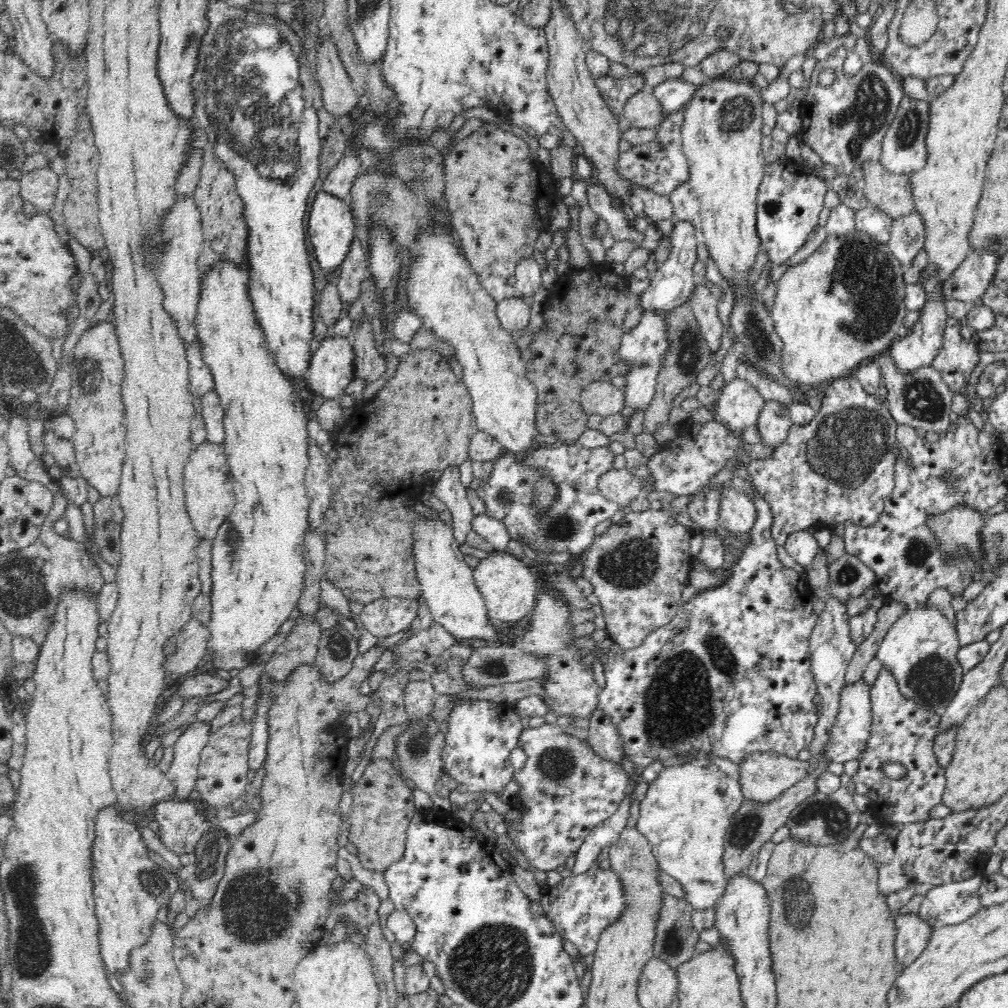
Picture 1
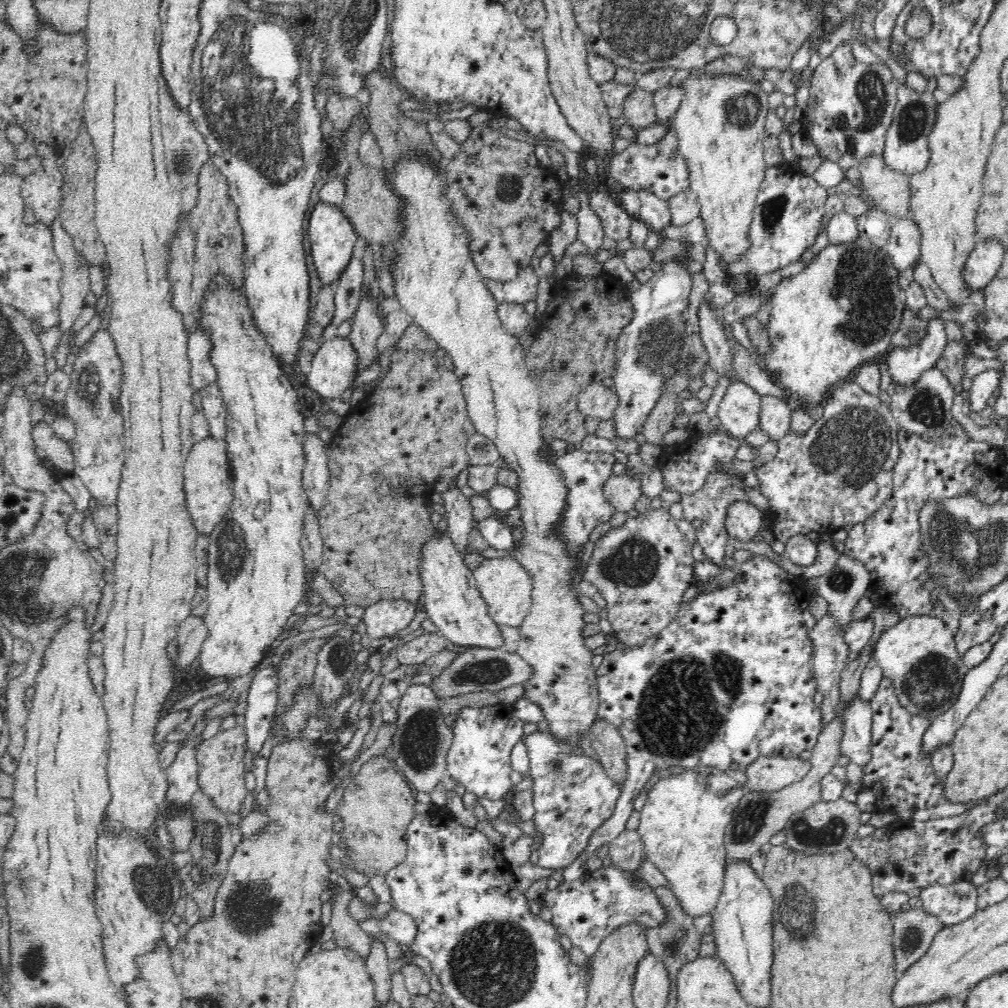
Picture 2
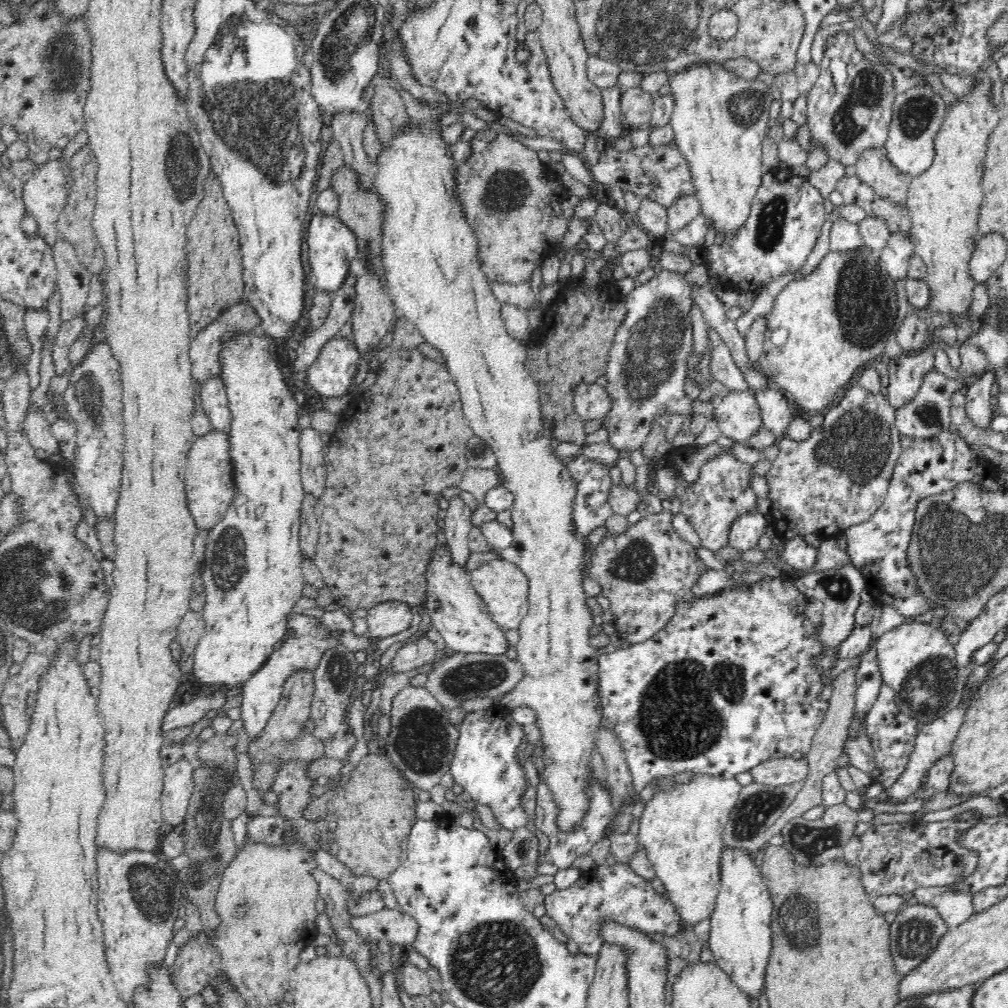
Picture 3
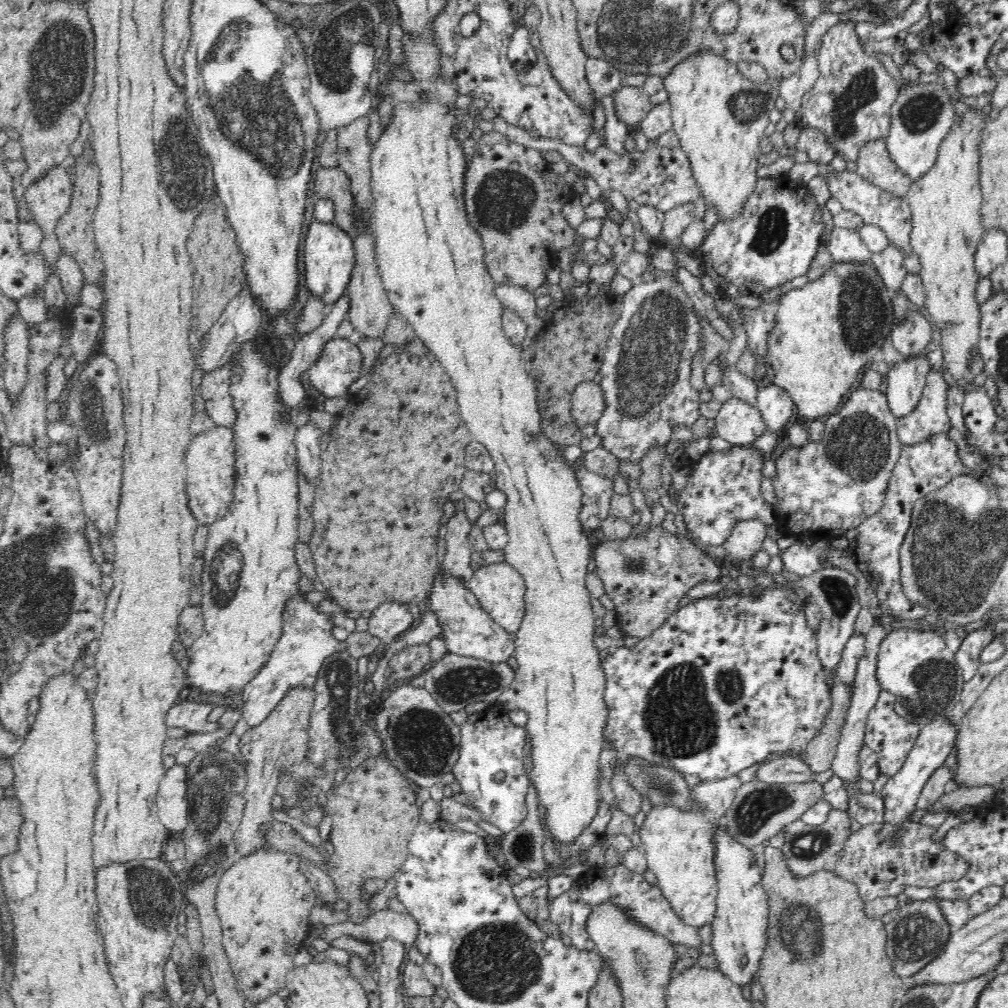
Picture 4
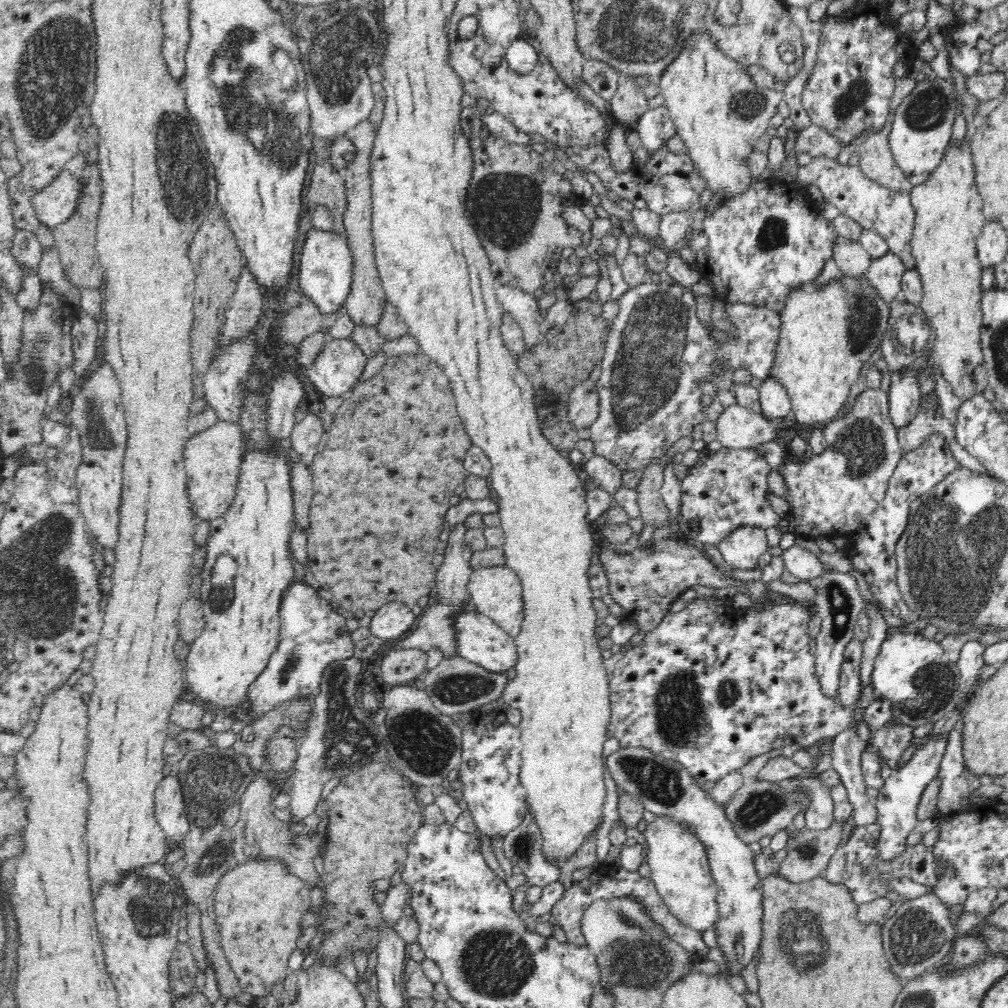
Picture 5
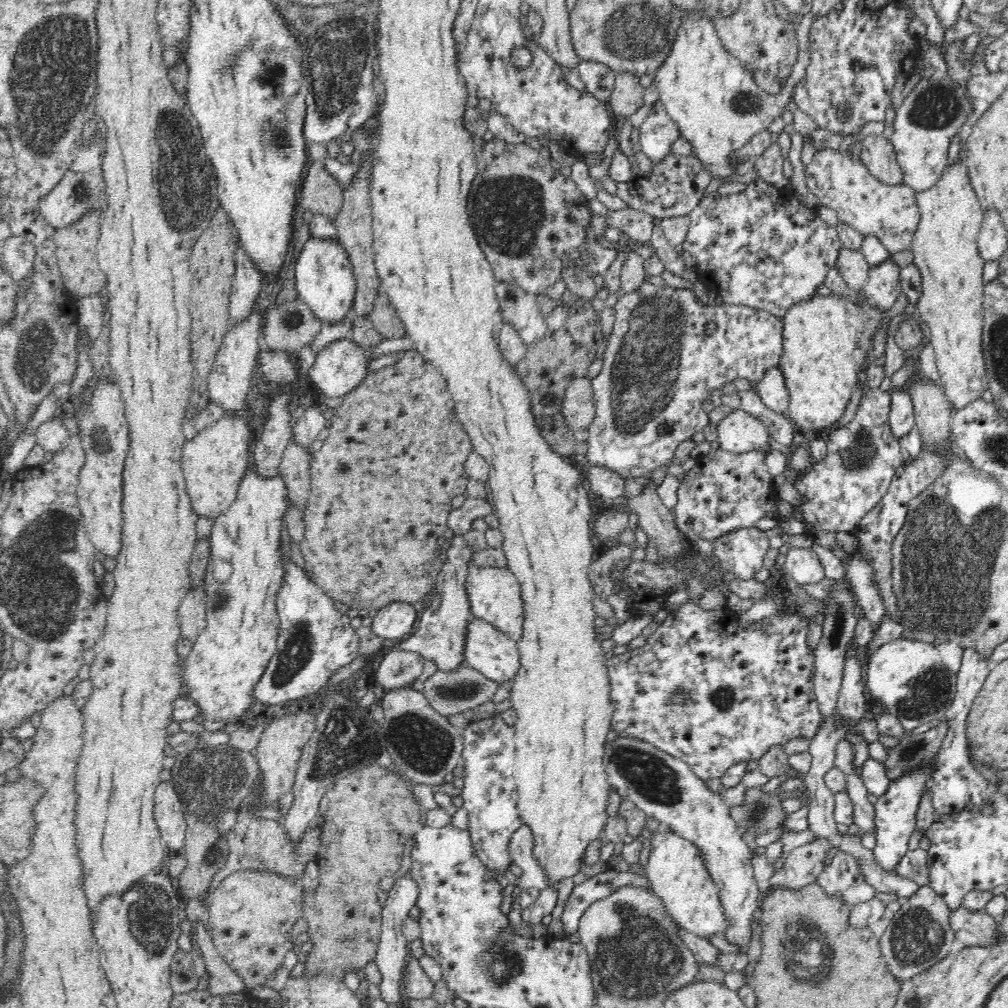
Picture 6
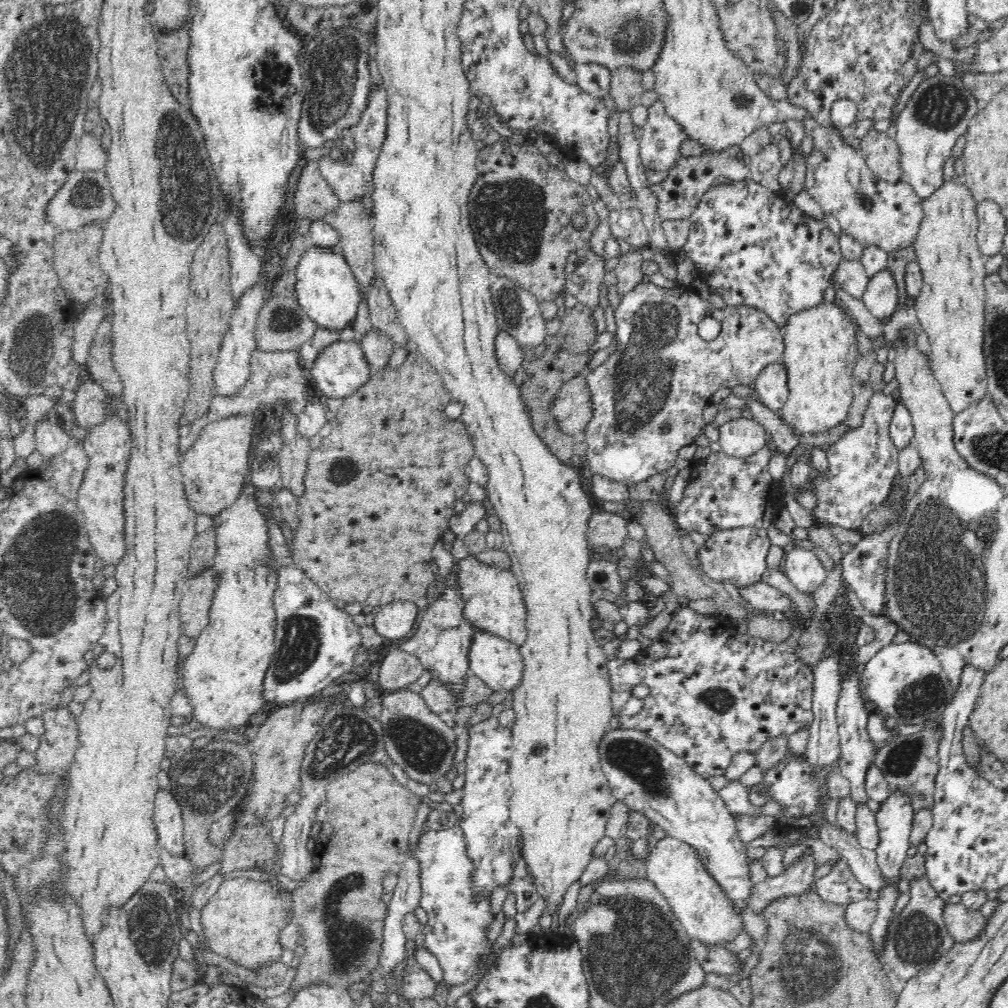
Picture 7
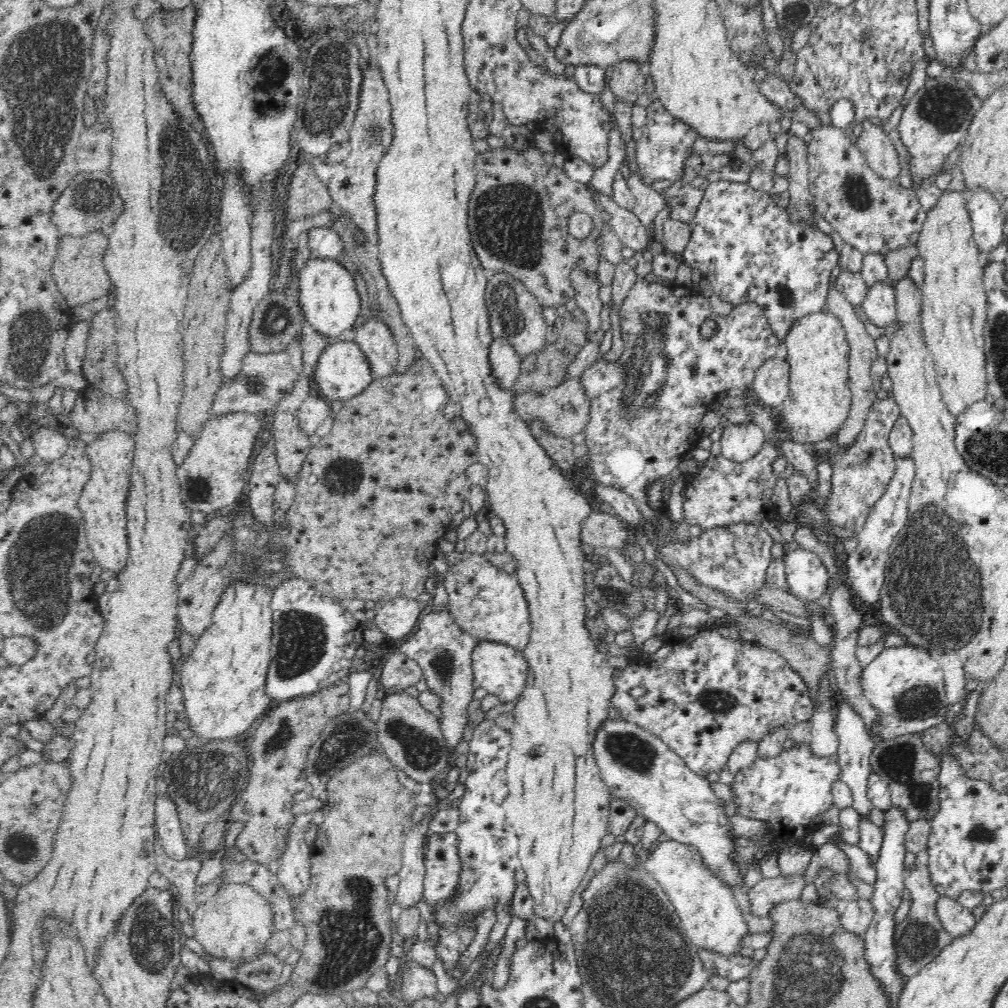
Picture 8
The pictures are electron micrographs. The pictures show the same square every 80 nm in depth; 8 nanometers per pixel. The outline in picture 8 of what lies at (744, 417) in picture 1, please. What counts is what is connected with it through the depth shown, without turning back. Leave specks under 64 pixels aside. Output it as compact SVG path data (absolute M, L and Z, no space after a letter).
M756 422L725 426L720 438L720 454L728 462L744 463L762 448L765 442L762 428Z

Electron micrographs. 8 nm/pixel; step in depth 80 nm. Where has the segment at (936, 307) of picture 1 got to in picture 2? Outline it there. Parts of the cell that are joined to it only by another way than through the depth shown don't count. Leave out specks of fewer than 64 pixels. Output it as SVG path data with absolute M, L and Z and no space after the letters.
M930 320L926 336L908 348L890 349L887 353L889 373L897 388L912 388L922 373L937 366L947 345L943 320Z

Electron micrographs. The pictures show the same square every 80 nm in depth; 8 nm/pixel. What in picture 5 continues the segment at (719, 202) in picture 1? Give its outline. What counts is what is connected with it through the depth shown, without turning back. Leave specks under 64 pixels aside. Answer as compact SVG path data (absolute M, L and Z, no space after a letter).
M698 28L688 34L678 57L664 68L658 86L668 117L673 120L678 136L684 140L684 150L694 161L708 188L713 191L722 190L724 198L742 194L751 181L749 160L746 156L750 154L756 140L767 130L771 118L776 114L777 106L783 100L782 89L761 90L756 86L747 69L736 60L726 57L725 52L718 48L717 41L707 28Z

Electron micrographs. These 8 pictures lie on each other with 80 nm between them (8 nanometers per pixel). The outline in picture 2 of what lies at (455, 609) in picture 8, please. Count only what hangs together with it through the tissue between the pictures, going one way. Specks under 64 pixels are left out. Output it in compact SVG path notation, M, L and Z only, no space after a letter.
M491 558L473 570L474 580L488 605L489 616L499 625L519 627L528 616L532 604L532 577L518 561L510 558Z

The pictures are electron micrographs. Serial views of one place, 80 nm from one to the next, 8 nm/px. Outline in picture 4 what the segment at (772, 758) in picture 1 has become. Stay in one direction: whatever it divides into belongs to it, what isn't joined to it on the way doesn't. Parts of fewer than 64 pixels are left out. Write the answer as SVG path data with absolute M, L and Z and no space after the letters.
M790 755L763 764L756 778L775 787L798 786L813 781L823 787L833 775L835 774L831 768L821 773L814 773L805 762L798 760L795 755Z

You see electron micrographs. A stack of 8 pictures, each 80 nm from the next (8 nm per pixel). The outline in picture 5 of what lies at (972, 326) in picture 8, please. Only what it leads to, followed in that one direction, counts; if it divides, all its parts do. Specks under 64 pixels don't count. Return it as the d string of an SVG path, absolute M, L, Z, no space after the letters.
M966 140L960 142L958 146L949 145L945 150L944 158L932 176L909 192L911 203L916 211L911 255L915 259L915 268L924 290L924 297L917 306L919 313L926 322L930 322L930 327L934 328L932 353L937 356L942 377L951 386L953 396L956 396L960 402L972 400L974 396L984 392L989 385L981 351L983 267L977 256L977 241L986 220L981 213L982 197L978 194L974 182L974 165L972 165L972 155L968 148L969 143Z

